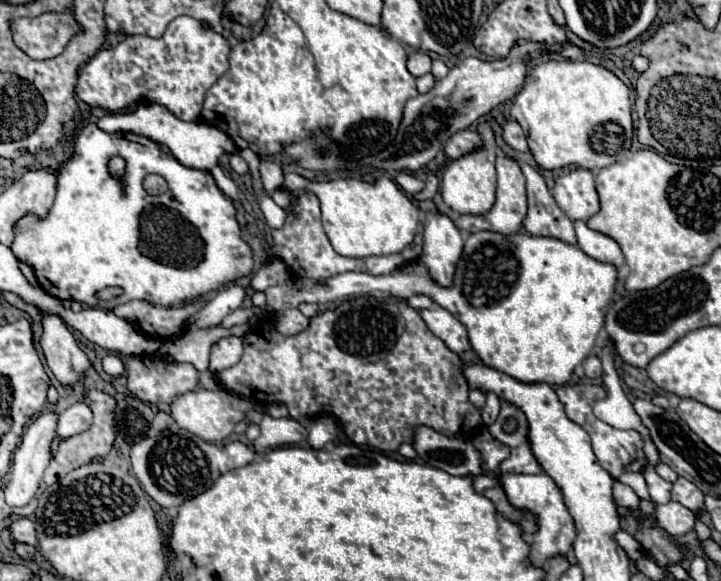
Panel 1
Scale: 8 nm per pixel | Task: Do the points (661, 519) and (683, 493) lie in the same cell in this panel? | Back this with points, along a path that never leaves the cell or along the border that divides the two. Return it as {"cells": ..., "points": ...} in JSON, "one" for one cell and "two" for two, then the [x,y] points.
{"cells":"two","points":[[671,500],[681,503],[684,507],[690,509],[699,522]]}

